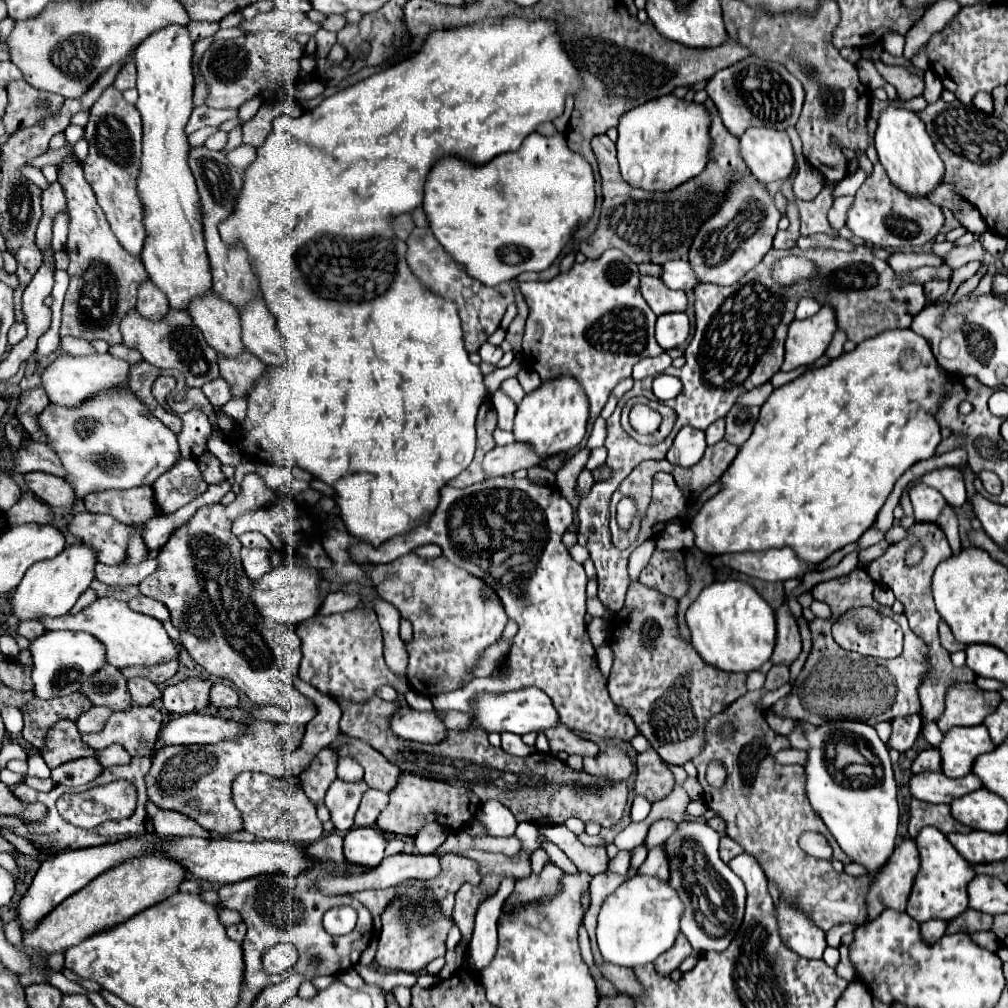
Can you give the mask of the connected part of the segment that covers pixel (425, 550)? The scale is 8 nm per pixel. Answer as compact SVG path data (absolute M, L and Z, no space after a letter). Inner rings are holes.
M426 544L426 546L418 546L414 554L420 558L438 558L442 556L442 548L438 548L436 544Z

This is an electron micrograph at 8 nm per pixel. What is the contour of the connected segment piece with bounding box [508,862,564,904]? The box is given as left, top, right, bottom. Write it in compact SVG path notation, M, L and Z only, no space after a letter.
M550 862L540 872L540 876L534 876L532 874L528 878L516 880L514 892L508 896L508 902L510 904L532 902L532 900L542 900L546 896L556 896L562 890L562 886L560 886L562 876L564 876L564 872L556 864Z

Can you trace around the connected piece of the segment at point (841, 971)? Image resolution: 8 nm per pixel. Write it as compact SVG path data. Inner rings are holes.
M840 946L838 950L840 950L840 962L836 964L836 968L834 968L834 970L838 972L838 976L840 976L840 978L844 978L844 980L852 982L852 980L854 980L854 968L850 968L848 948L846 948L846 946Z

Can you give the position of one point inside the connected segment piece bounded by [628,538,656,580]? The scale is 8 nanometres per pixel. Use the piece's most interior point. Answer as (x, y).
(639, 558)

